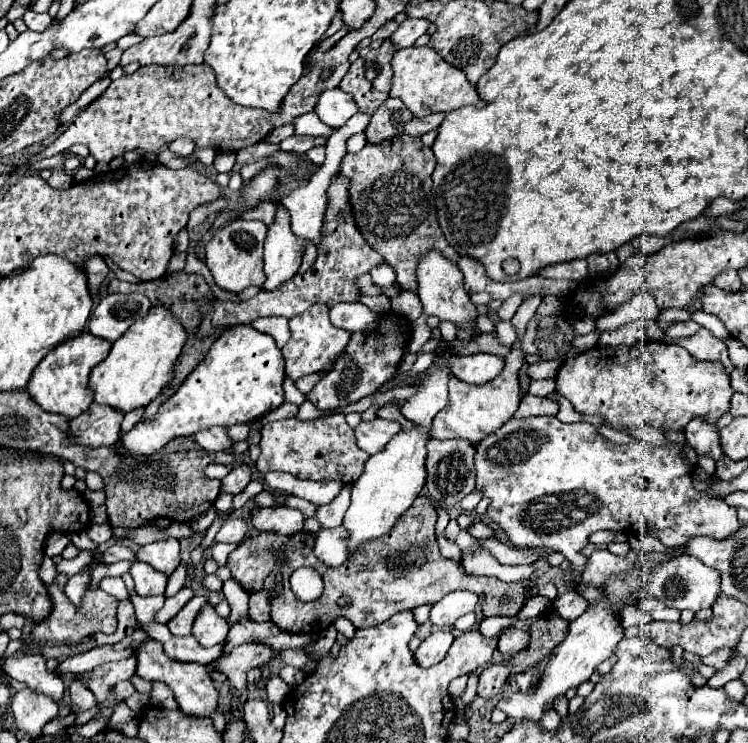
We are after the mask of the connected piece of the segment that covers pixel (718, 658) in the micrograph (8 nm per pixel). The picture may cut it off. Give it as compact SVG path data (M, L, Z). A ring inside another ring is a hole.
M726 647L702 657L702 663L704 665L710 665L710 667L716 667L716 669L722 669L726 663L728 663L728 657L730 657L730 651Z

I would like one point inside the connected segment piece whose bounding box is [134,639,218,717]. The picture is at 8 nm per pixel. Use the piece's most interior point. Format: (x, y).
(194, 689)

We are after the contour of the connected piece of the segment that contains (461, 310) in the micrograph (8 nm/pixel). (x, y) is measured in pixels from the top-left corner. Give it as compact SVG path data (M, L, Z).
M426 251L422 255L422 259L418 259L418 267L416 267L416 281L418 281L418 297L424 305L424 317L436 315L442 321L452 321L458 325L458 329L466 329L472 327L478 311L472 305L466 289L464 289L464 281L462 281L462 271L458 269L456 263L452 263L450 259L446 259L442 253L438 251Z

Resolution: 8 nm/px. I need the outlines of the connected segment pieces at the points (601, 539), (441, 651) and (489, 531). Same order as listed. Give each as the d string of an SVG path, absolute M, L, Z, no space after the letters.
M598 531L591 535L589 542L596 545L608 545L615 541L616 532L614 531Z
M440 629L440 631L434 631L430 633L422 645L414 651L414 661L420 665L420 667L430 667L430 665L436 665L444 659L446 651L450 649L450 643L454 641L454 635L446 629Z
M478 521L474 527L470 527L470 533L472 533L472 537L478 537L478 539L490 539L496 535L496 531L488 523L482 523L482 521Z

